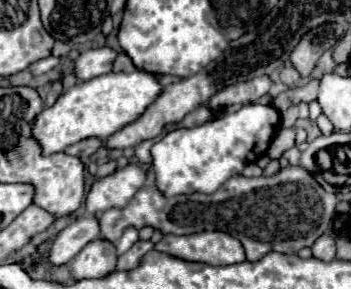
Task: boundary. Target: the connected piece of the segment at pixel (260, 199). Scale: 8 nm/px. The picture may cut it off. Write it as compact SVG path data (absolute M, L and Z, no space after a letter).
M287 166L269 178L233 176L213 194L181 194L167 198L155 184L143 186L125 208L105 210L97 220L101 238L113 244L127 228L141 230L151 226L163 236L221 230L235 236L245 246L249 262L257 262L269 252L297 254L301 248L313 246L331 226L333 214L335 194L327 194L305 168Z

